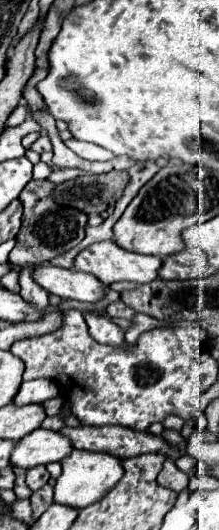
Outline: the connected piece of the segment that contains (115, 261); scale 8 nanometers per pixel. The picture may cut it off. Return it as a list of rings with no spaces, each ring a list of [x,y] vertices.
[[[105,240],[81,250],[75,258],[75,270],[89,272],[103,284],[113,284],[119,280],[145,284],[157,278],[161,262],[161,256],[127,252],[121,246],[115,246],[115,240]]]

